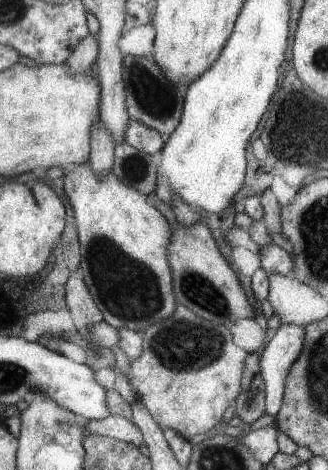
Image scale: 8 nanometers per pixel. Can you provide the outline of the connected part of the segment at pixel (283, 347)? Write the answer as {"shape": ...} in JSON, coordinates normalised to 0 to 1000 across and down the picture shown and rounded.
{"shape":[[[857,691],[799,740],[787,777],[805,817],[805,877],[841,885],[866,843],[866,817],[881,781],[915,755],[927,696]]]}

